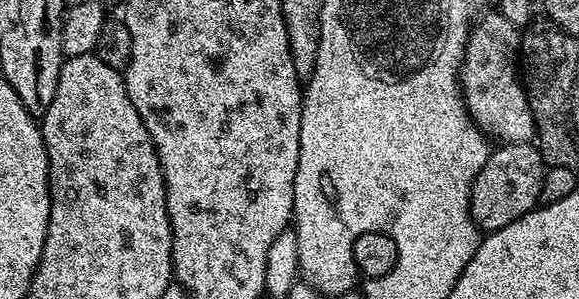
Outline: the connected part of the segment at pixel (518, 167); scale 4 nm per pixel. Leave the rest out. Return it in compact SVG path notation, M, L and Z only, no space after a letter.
M532 142L501 143L498 148L498 151L497 148L490 150L469 194L471 217L485 233L503 229L503 225L511 225L511 221L523 217L538 206L539 185L543 185L547 166L540 150Z

